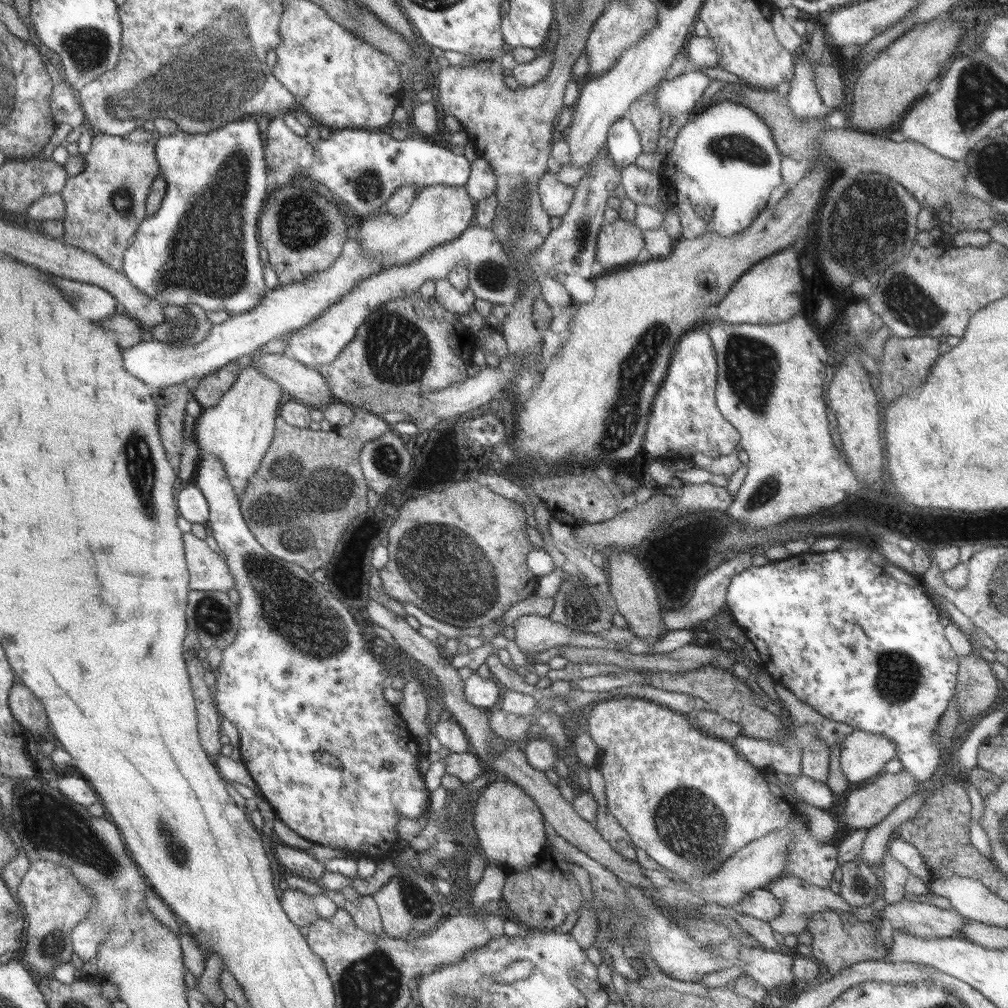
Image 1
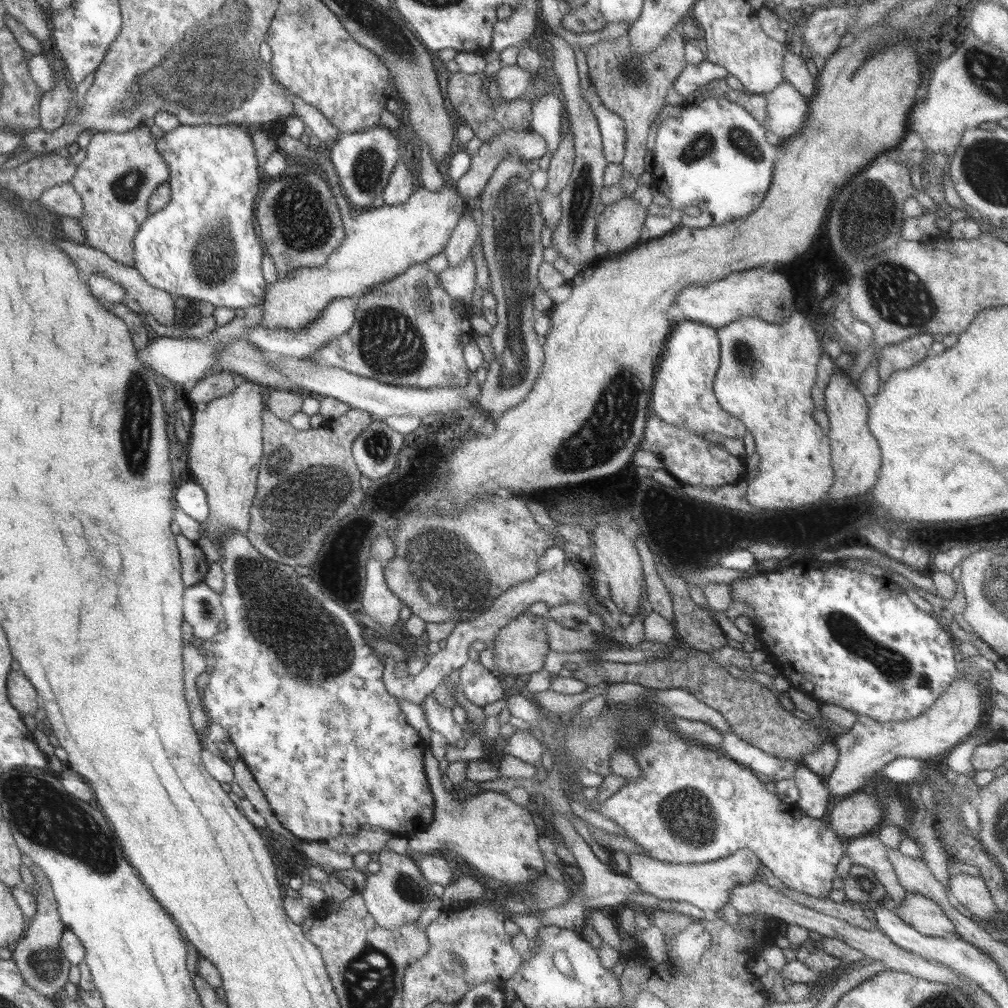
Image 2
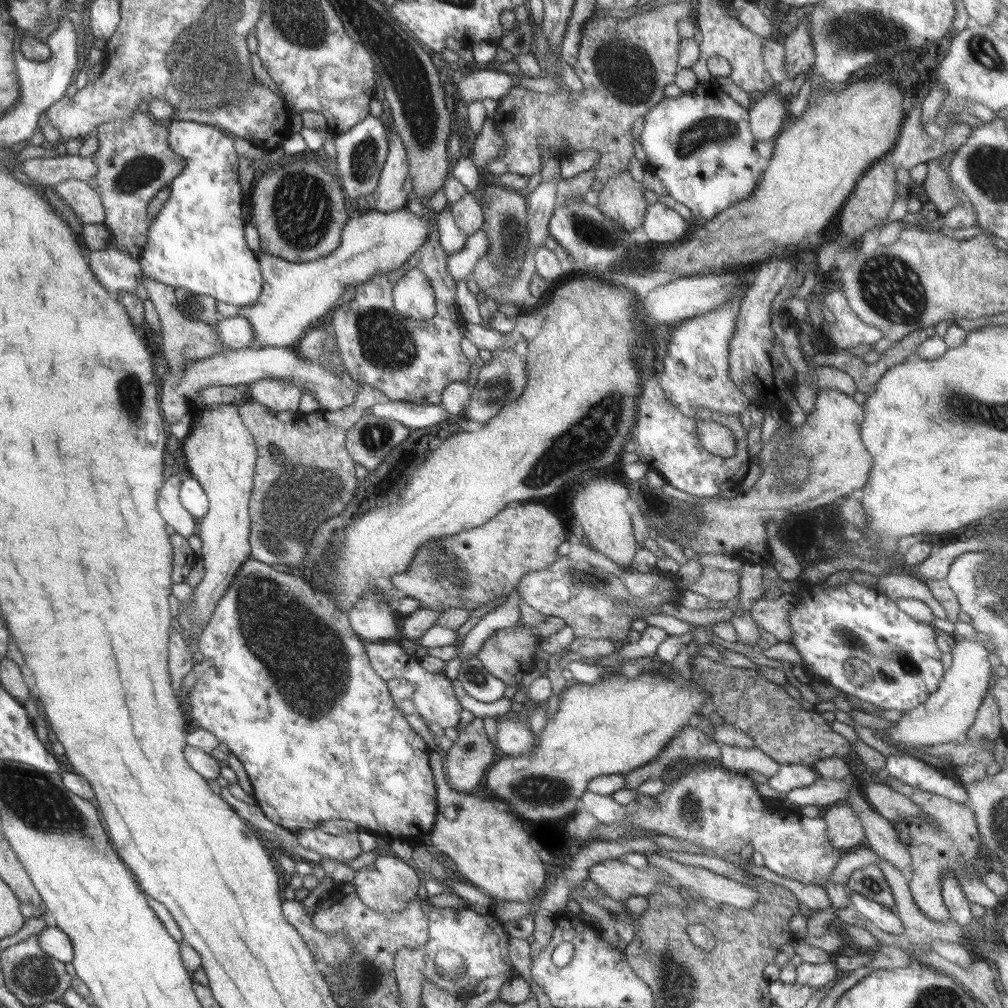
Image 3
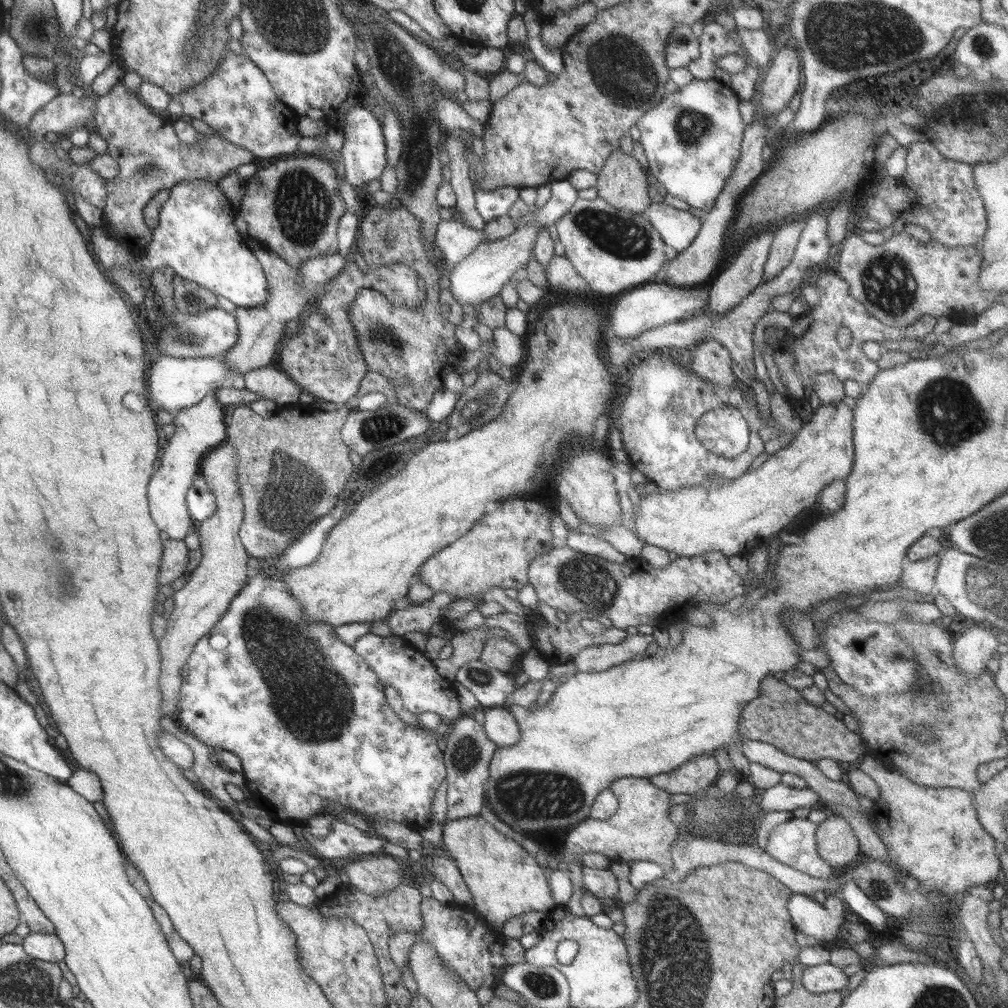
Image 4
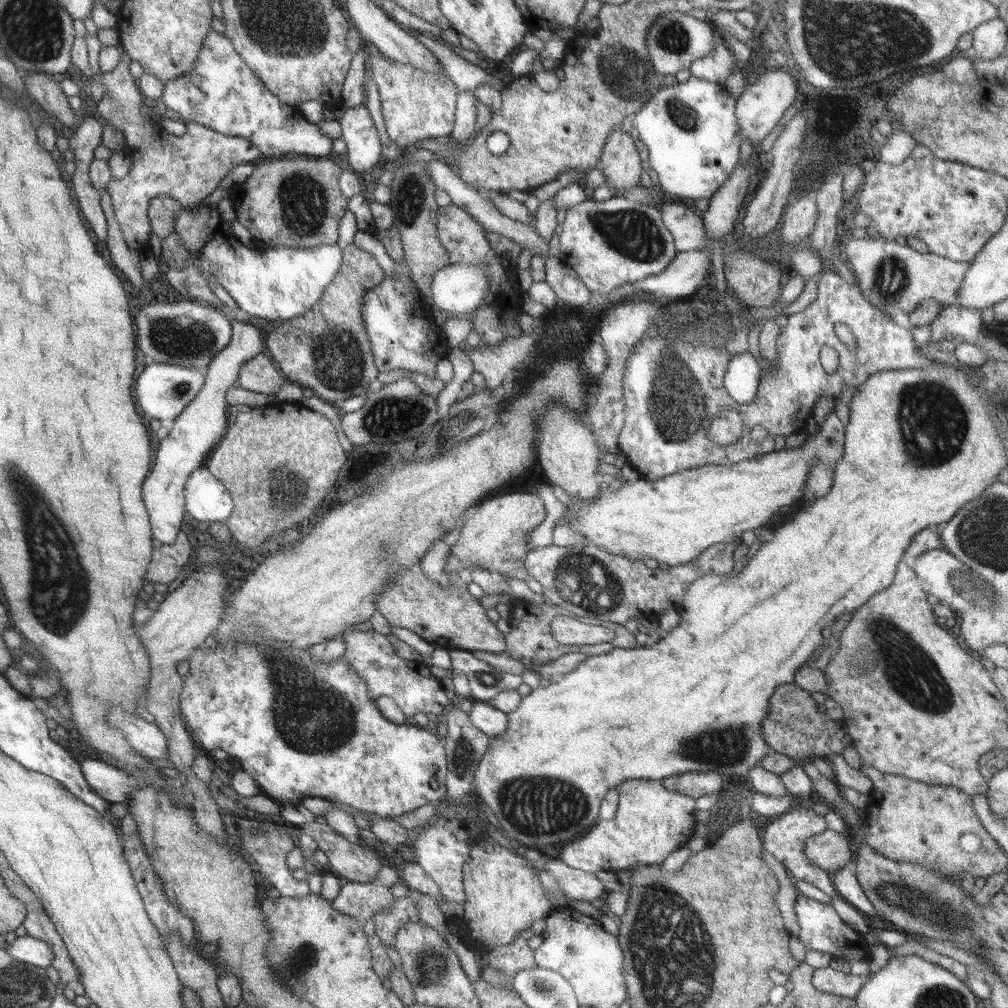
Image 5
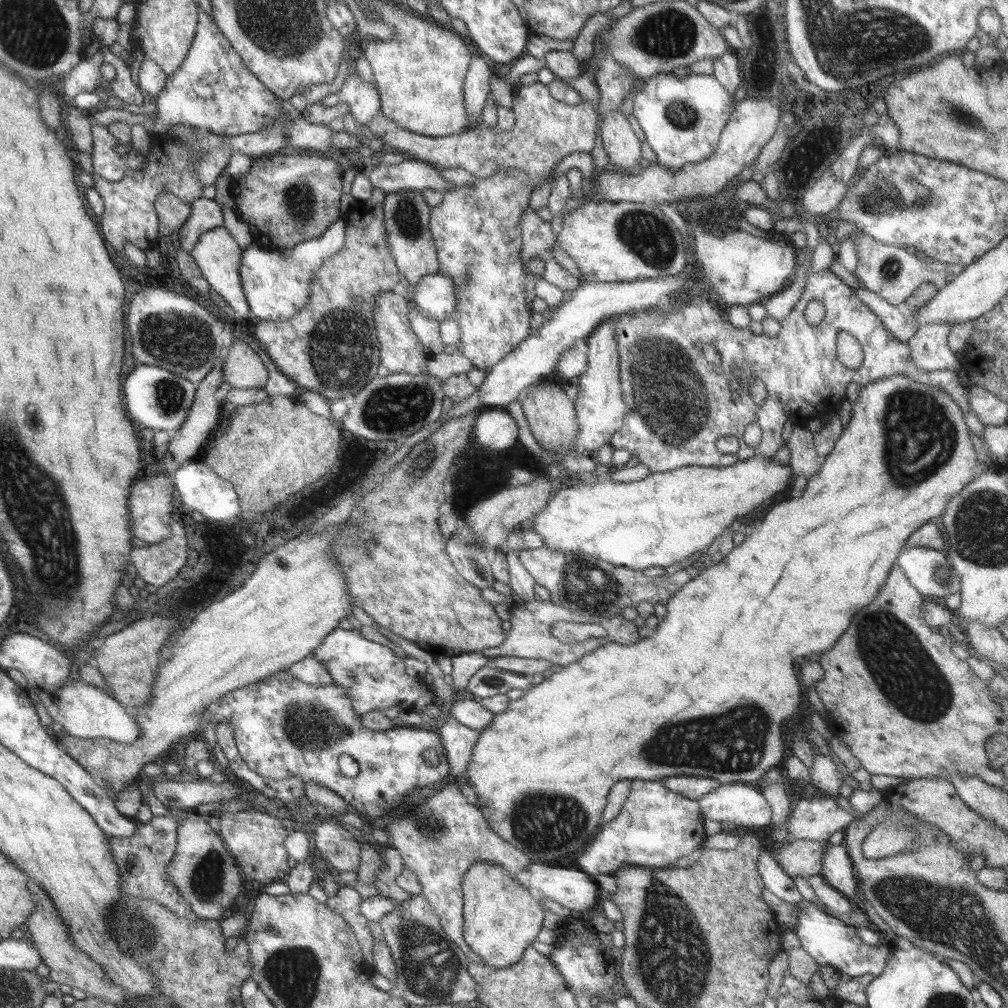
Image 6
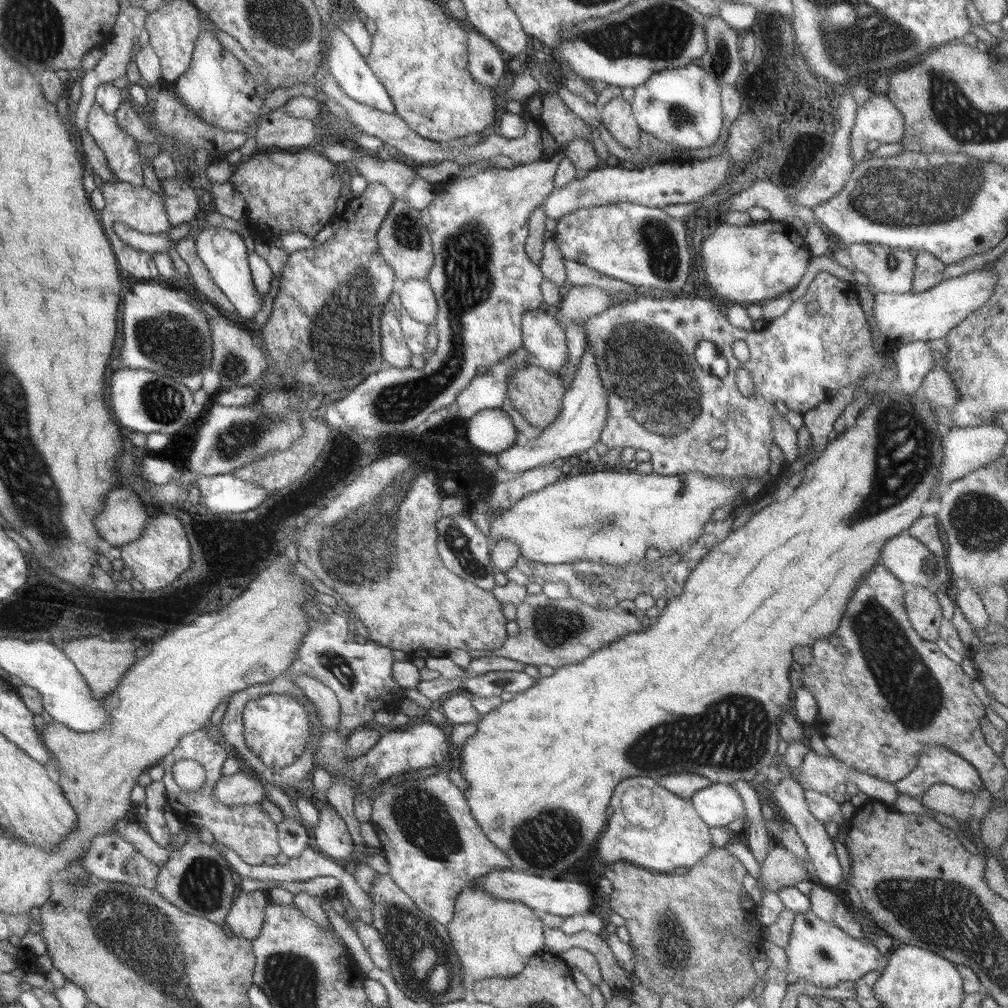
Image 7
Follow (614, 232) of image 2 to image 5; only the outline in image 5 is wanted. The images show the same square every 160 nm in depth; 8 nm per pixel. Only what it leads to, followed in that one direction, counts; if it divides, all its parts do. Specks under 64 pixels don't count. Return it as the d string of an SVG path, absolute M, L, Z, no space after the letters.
M622 125L609 136L600 155L598 168L606 177L609 188L634 190L641 185L643 165L630 133L622 131Z

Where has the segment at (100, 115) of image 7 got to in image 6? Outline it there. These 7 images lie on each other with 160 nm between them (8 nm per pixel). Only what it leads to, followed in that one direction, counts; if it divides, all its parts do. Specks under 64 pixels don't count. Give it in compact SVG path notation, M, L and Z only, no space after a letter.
M91 120L91 133L93 136L92 166L93 174L101 176L108 182L118 182L125 178L126 160L114 151L119 144L116 137L109 133L109 129Z

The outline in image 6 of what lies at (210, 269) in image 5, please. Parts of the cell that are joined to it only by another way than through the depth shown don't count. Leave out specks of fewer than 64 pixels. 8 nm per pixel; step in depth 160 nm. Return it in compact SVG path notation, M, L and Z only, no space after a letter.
M345 218L337 220L320 238L295 244L293 249L288 249L285 253L260 242L243 249L238 272L251 314L260 318L260 321L282 321L292 319L302 312L310 300L313 272L325 264L328 256L334 256L341 251L345 244L346 227Z

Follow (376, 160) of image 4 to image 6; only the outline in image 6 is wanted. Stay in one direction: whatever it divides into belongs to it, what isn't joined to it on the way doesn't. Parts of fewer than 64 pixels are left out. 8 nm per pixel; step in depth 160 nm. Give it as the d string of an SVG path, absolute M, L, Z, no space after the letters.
M354 62L341 90L322 100L324 106L334 106L339 102L348 103L351 113L359 126L366 127L381 112L380 93L375 83L362 81L357 74Z

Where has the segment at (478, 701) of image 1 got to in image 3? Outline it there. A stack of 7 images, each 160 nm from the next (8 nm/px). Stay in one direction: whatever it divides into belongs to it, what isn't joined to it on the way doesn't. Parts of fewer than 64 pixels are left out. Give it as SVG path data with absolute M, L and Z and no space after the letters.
M478 657L462 662L457 679L460 680L464 690L480 702L500 700L504 697L504 691L507 688L505 682L484 668Z

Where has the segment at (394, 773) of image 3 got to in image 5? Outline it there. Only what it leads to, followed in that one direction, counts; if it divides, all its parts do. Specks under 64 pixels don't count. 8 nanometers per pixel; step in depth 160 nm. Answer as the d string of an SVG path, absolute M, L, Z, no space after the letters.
M262 639L259 643L254 641L232 641L224 642L223 645L215 647L204 647L194 650L189 659L189 673L185 678L184 689L181 692L181 716L185 720L185 725L190 728L190 734L194 740L200 742L200 746L207 750L214 751L221 748L229 756L233 756L241 766L241 770L250 774L252 779L262 790L262 794L269 797L280 806L298 805L302 799L307 797L318 797L329 802L336 802L351 808L356 808L358 812L372 812L380 817L394 819L402 817L420 808L420 806L430 805L430 802L440 802L446 797L446 752L442 740L426 730L418 730L419 725L408 725L405 723L396 724L387 719L379 709L376 700L371 697L369 686L342 655L336 660L321 663L311 657L311 647L298 648L290 643L272 643Z

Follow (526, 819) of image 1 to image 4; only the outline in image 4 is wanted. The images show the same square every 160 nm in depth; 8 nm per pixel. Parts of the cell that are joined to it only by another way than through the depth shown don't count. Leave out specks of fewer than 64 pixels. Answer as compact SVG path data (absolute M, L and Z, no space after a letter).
M470 816L462 820L450 820L444 825L442 830L442 840L446 845L446 850L457 861L457 867L473 895L473 913L476 918L486 922L491 929L502 930L502 927L511 918L525 915L529 912L550 912L556 908L551 888L546 878L546 869L536 864L536 860L512 838L506 838L502 832L488 823L482 816Z

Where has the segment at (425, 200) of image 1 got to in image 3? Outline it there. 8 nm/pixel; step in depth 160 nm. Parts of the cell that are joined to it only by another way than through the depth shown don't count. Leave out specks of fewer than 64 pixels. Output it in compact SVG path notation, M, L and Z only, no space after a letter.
M407 206L392 212L371 209L365 214L359 213L349 218L342 231L342 242L332 255L315 261L295 263L263 252L259 260L265 277L264 292L258 303L253 306L240 307L240 315L250 321L250 326L254 329L254 349L268 348L268 346L272 348L292 346L298 338L302 338L302 334L310 328L310 324L316 324L328 310L338 306L338 300L348 286L368 283L369 280L373 280L373 276L387 274L405 264L427 242L433 221L436 223L434 218L420 217L411 212Z

